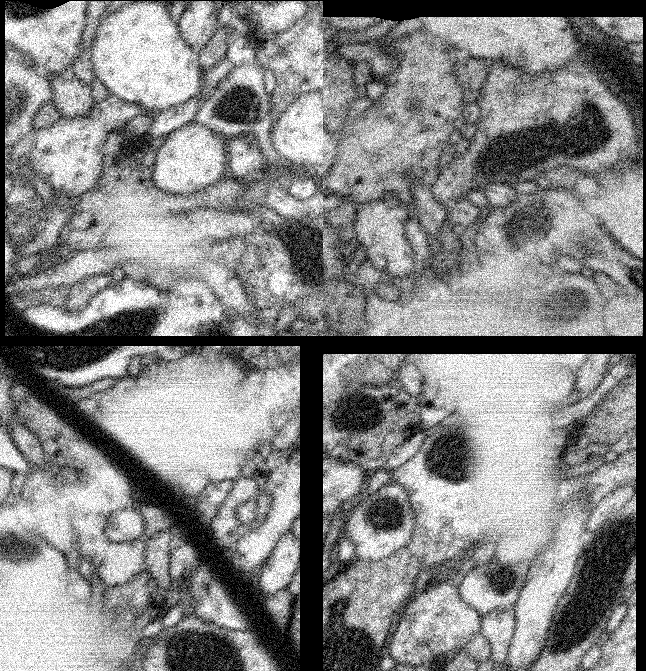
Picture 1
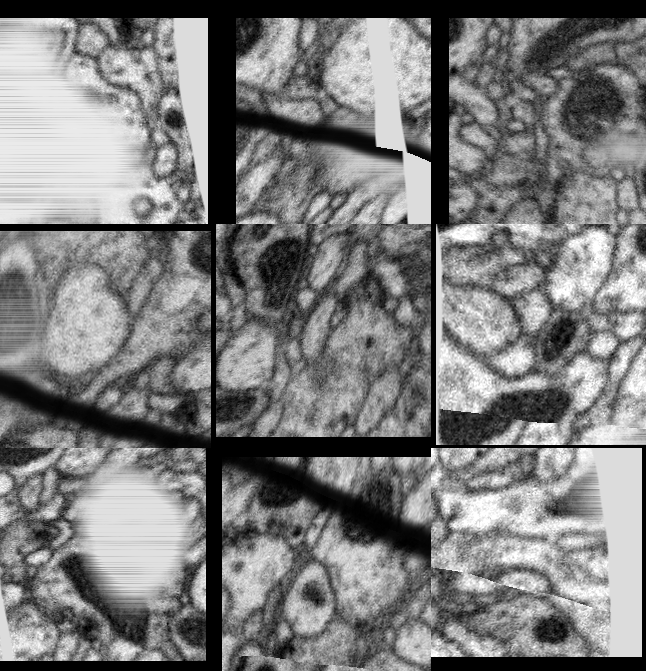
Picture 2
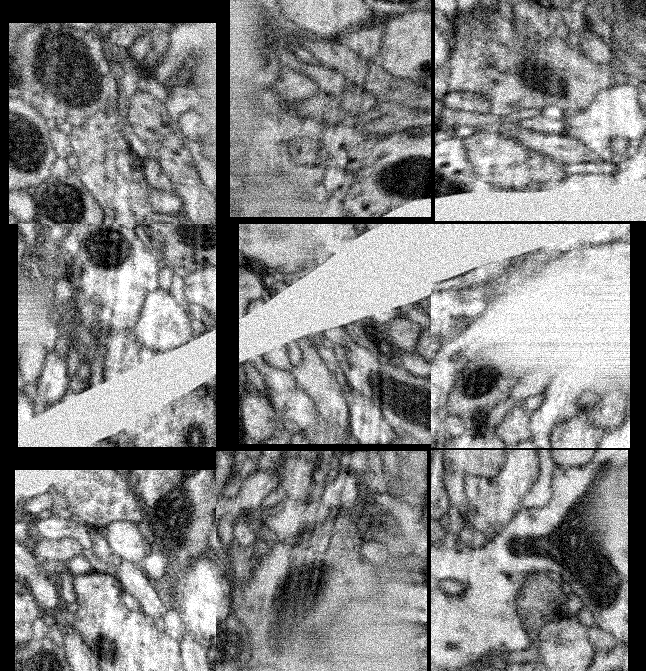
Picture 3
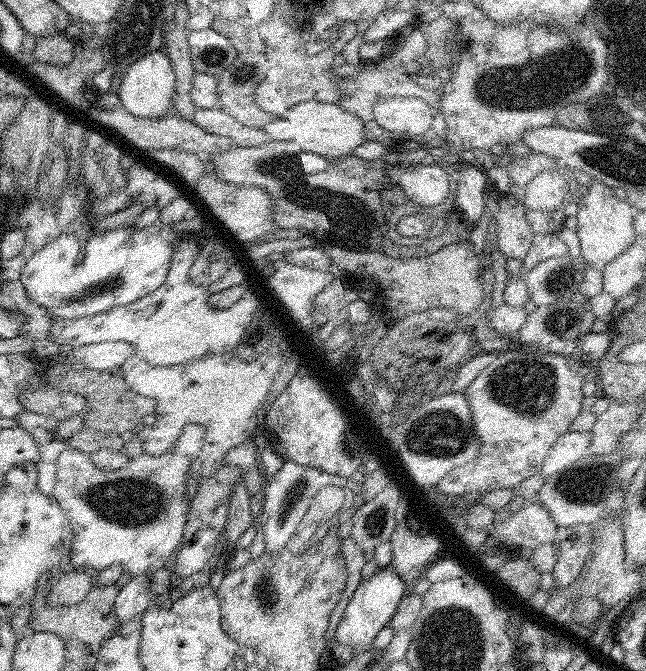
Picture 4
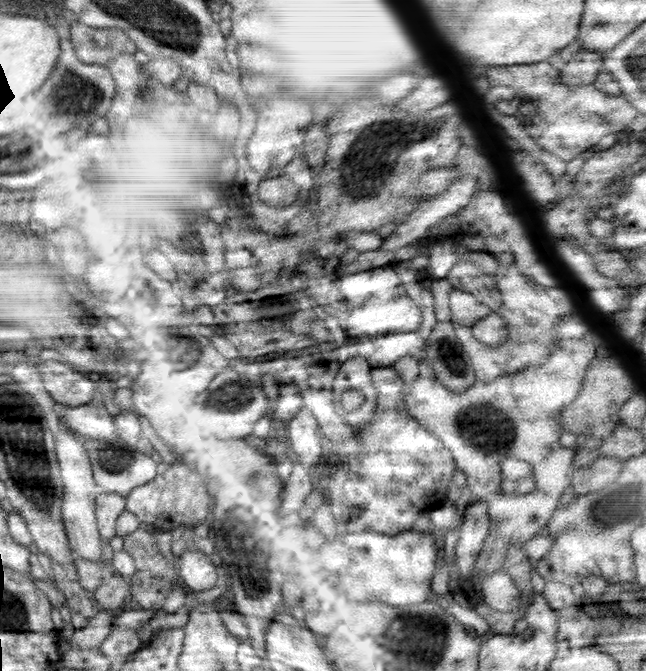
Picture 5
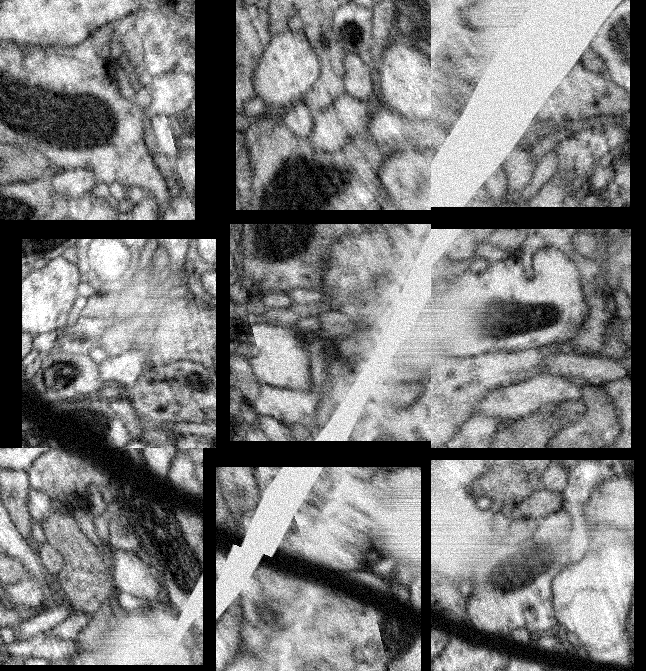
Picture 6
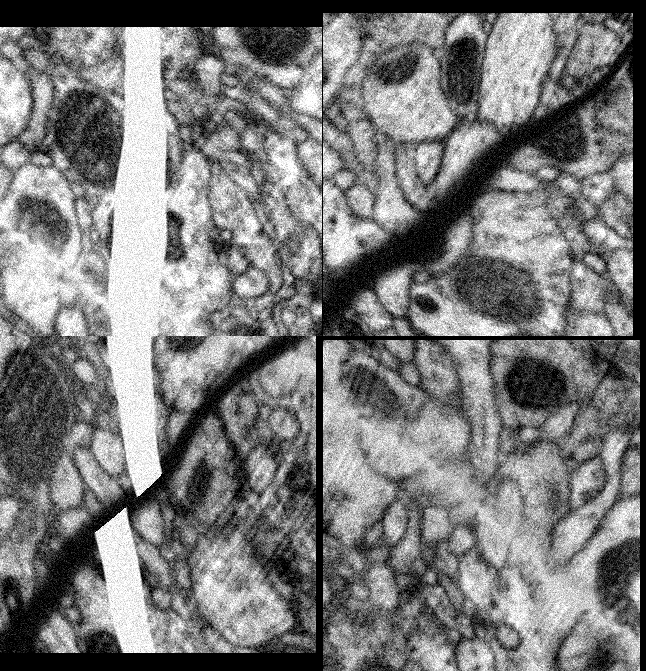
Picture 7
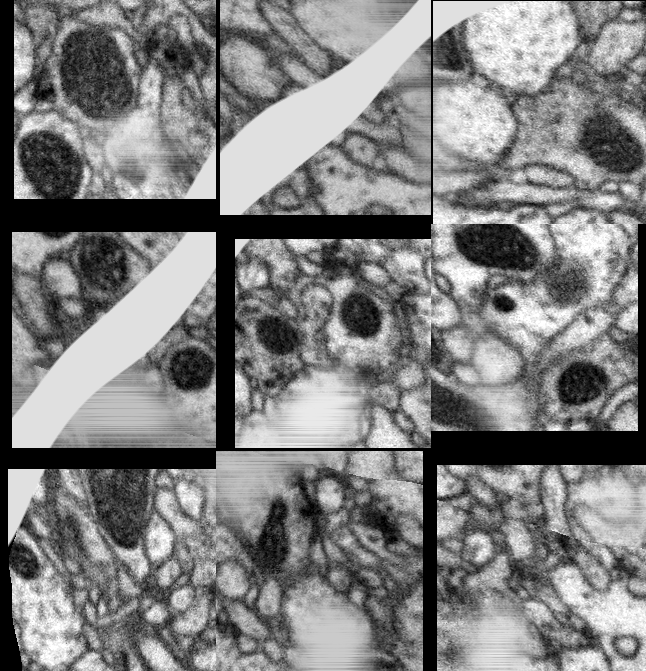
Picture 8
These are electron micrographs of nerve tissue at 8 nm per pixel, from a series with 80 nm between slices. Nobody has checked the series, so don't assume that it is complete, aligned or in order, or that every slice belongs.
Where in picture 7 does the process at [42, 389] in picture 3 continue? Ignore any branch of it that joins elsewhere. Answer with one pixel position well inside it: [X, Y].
[108, 449]

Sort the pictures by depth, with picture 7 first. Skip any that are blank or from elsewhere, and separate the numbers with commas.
7, 8, 3, 2, 1, 5, 6, 4

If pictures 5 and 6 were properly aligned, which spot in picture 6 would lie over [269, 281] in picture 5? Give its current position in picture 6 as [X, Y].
[190, 356]

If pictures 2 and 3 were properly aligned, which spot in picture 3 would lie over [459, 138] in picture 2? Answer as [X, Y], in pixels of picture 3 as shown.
[194, 101]

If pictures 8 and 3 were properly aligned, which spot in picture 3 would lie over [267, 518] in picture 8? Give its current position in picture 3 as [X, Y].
[170, 480]

